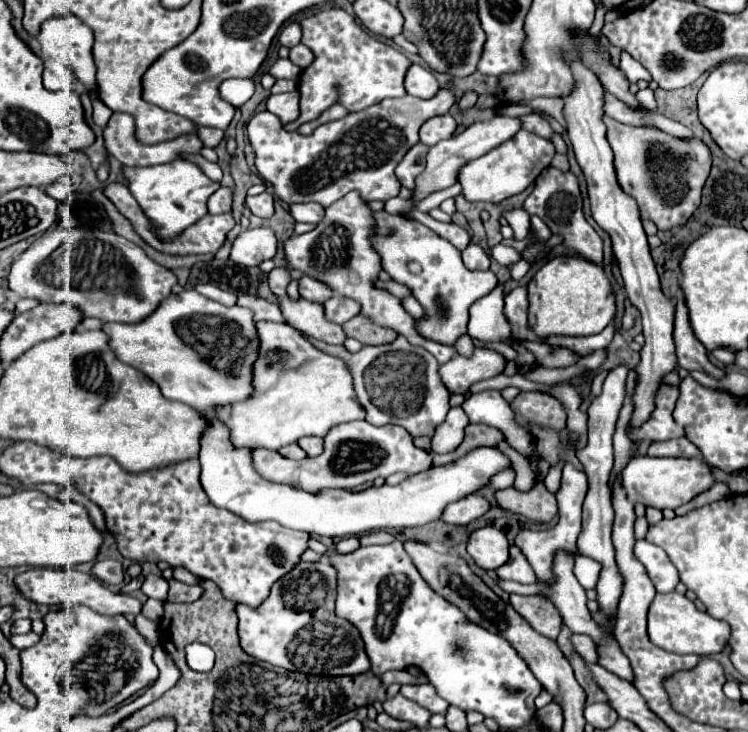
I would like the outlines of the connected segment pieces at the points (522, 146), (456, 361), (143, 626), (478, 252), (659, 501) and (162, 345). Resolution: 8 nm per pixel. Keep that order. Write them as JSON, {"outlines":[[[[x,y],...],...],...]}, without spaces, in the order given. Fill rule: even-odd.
{"outlines":[[[[519,130],[513,138],[505,140],[503,144],[489,150],[481,158],[469,160],[461,168],[459,182],[463,186],[463,196],[469,202],[483,200],[483,202],[499,204],[501,200],[515,196],[515,194],[523,192],[529,184],[533,184],[537,180],[537,176],[549,166],[553,156],[555,156],[555,148],[547,138],[541,138],[527,130]]],[[[477,346],[471,356],[455,354],[453,360],[441,364],[439,374],[451,392],[463,394],[463,390],[467,390],[473,382],[503,374],[505,366],[507,360],[499,352]]],[[[140,613],[136,616],[134,625],[139,633],[144,638],[147,638],[147,641],[153,647],[159,646],[160,643],[158,639],[158,622],[152,621],[146,618],[142,613]]],[[[469,244],[463,250],[463,262],[469,270],[489,270],[489,256],[477,244]]],[[[633,456],[625,470],[621,472],[621,486],[627,492],[627,500],[639,502],[653,508],[677,508],[689,502],[699,492],[707,490],[713,484],[713,476],[709,476],[709,468],[701,464],[701,460],[681,460],[681,458],[649,458],[649,456]]],[[[183,290],[181,294],[167,296],[155,312],[137,324],[105,322],[101,330],[109,336],[109,348],[113,348],[117,358],[153,378],[169,400],[209,412],[217,404],[233,404],[251,396],[251,364],[257,358],[257,332],[241,332],[237,324],[253,324],[251,310],[239,306],[227,308],[197,290]],[[203,316],[229,316],[231,332],[223,332],[223,328],[185,332],[185,328],[203,328]]]]}

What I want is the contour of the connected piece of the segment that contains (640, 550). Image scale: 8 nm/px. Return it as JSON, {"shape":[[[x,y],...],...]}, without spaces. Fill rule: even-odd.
{"shape":[[[637,540],[635,556],[647,568],[647,574],[649,574],[651,582],[655,584],[657,592],[673,592],[675,590],[675,586],[679,582],[677,568],[671,564],[667,554],[659,546],[655,546],[647,540]]]}

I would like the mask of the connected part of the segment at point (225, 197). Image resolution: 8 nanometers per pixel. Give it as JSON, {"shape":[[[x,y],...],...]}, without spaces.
{"shape":[[[221,186],[217,192],[211,194],[207,206],[211,214],[221,214],[221,212],[229,212],[231,204],[233,204],[233,190]]]}

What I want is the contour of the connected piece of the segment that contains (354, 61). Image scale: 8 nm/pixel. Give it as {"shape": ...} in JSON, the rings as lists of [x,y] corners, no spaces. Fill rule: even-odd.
{"shape":[[[331,8],[313,14],[301,20],[301,28],[301,42],[313,50],[315,62],[307,68],[307,72],[303,70],[299,78],[301,114],[295,122],[285,124],[285,130],[297,130],[303,122],[315,120],[323,110],[331,108],[333,104],[341,104],[349,112],[355,112],[379,102],[381,98],[407,94],[403,80],[411,66],[411,60],[393,46],[365,34],[365,30],[345,10]]]}

